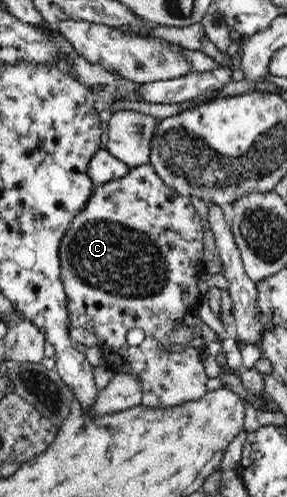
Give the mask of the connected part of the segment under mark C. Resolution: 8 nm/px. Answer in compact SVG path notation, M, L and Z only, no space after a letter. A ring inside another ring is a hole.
M147 163L135 168L132 168L125 176L113 179L111 182L94 187L89 194L89 200L85 202L85 206L79 210L77 216L73 216L73 220L69 222L69 228L62 234L59 240L59 268L61 271L61 282L65 289L65 302L67 303L67 317L71 327L85 328L90 333L95 334L99 341L99 347L103 351L105 358L105 366L113 368L115 371L132 372L136 374L143 385L142 403L152 409L168 409L174 406L184 405L186 402L198 401L208 393L206 381L209 379L205 372L205 365L195 348L187 348L186 346L173 345L173 351L167 352L169 342L167 336L171 332L175 332L179 326L183 326L183 316L187 312L195 312L197 309L198 299L202 297L197 287L197 282L205 270L203 263L204 242L203 228L201 227L201 217L197 215L195 206L189 197L183 197L171 187L167 186L161 177L157 175L153 165ZM133 328L138 328L143 331L144 338L138 346L131 346L127 343L127 333Z

